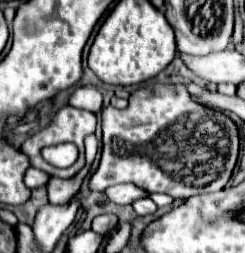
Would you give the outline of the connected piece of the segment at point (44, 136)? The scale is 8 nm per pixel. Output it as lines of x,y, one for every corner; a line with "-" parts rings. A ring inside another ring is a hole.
63,106
61,110
57,110
57,114
51,118
51,122
49,122
45,128
41,128
41,130
39,130
39,132
35,132
35,134
31,134
31,136
21,144
21,148
19,148
19,150
29,158
29,162
31,162
31,166
33,166
33,168
39,168
39,170
47,172
49,176
57,176
57,178
71,178
73,174
77,174
77,172
85,166
85,146
83,146
83,138
85,138
87,134
95,132
95,124
97,124
97,116
95,116
93,112
79,110
79,108
71,108
71,106
-
61,142
73,142
73,144
79,148
79,158
77,158
77,162
75,162
73,166
65,168
65,170
55,168
55,166
47,164
47,162
41,158
41,150
43,150
45,146
53,146
53,144
61,144

